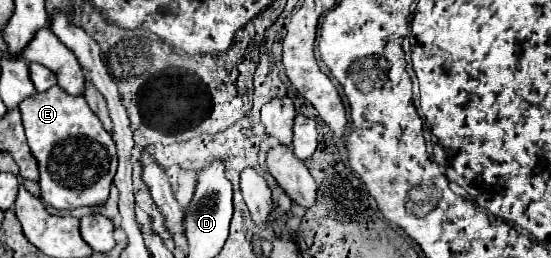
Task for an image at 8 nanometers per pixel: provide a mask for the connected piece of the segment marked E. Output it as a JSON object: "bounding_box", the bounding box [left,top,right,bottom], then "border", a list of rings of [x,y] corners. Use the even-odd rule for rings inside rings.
{"bounding_box":[20,86,116,210],"border":[[[52,86],[46,92],[38,92],[36,96],[28,96],[20,102],[22,124],[26,130],[28,146],[38,160],[40,166],[40,198],[52,204],[58,210],[70,210],[80,206],[102,206],[110,196],[110,184],[116,174],[116,146],[112,144],[112,136],[104,130],[100,120],[88,108],[84,96],[70,96],[60,86]]]}

